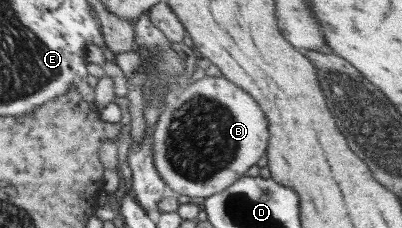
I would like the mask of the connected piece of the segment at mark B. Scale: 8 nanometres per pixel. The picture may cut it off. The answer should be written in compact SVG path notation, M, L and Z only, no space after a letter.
M204 76L168 101L153 137L155 164L168 187L206 200L230 189L258 164L270 132L268 118L246 90L224 76Z

